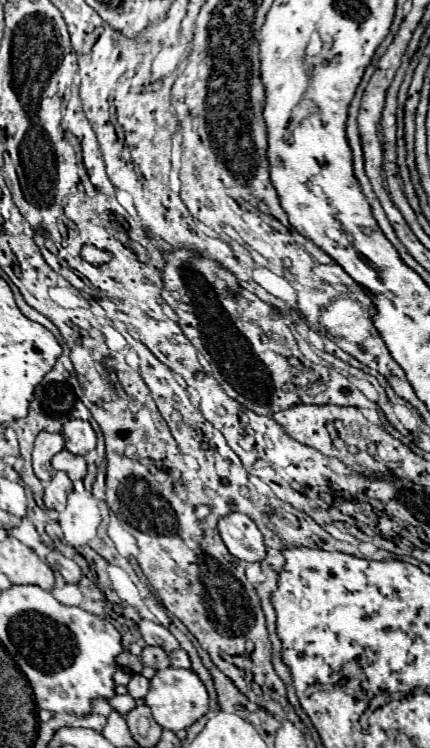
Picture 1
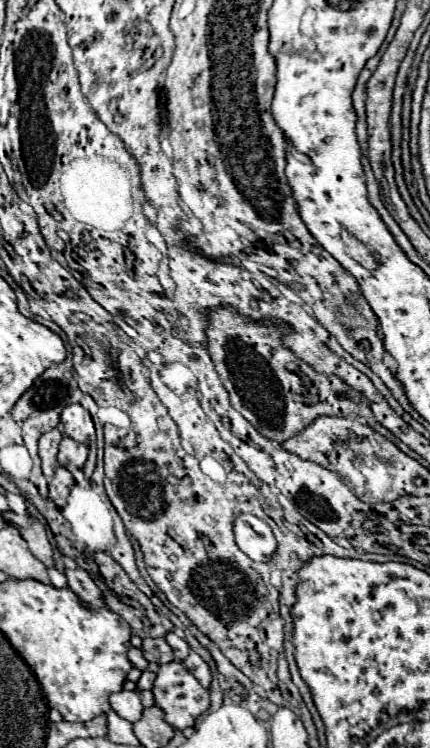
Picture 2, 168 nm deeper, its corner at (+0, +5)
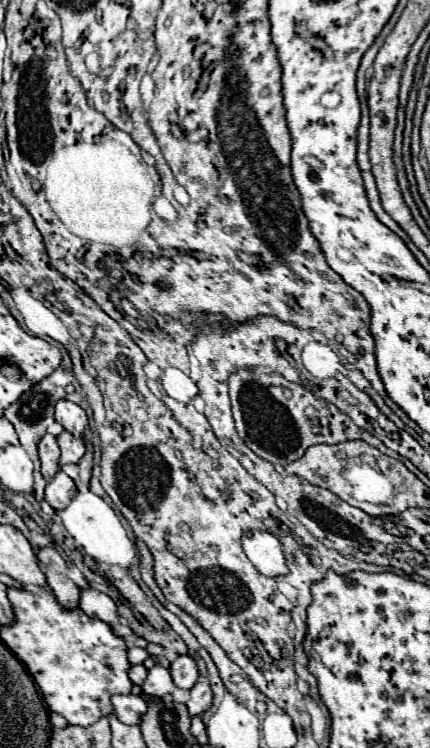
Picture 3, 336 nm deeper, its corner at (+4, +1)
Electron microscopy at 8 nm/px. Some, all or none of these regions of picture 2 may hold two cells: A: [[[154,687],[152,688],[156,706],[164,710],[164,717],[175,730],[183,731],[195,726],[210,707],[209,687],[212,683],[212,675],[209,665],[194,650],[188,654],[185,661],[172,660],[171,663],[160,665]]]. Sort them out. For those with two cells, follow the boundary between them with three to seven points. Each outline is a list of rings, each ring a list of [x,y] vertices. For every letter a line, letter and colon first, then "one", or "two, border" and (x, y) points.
A: two, border (183, 662), (183, 666), (208, 690)

